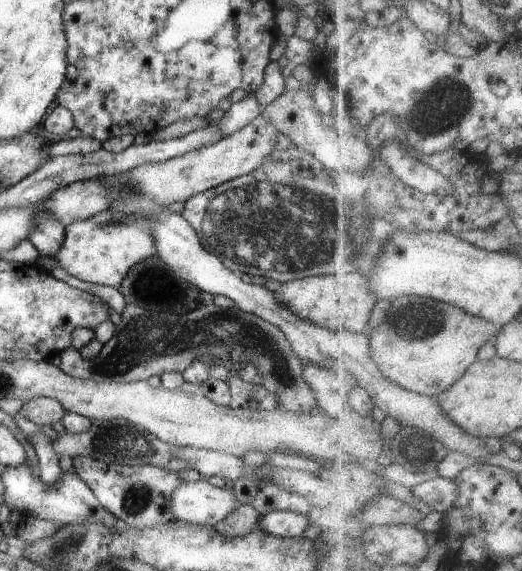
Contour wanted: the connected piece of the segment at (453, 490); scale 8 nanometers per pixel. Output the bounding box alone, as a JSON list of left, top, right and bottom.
[412,477,459,512]

